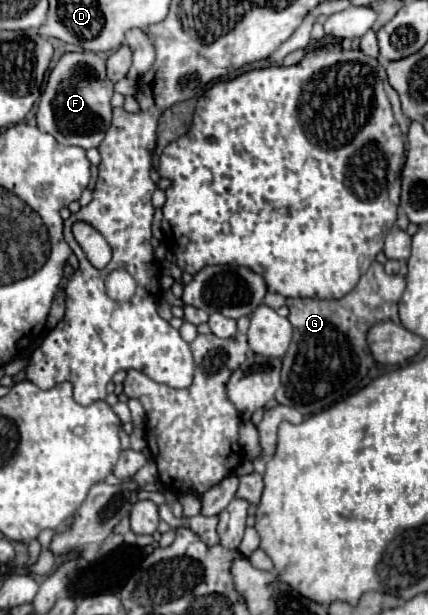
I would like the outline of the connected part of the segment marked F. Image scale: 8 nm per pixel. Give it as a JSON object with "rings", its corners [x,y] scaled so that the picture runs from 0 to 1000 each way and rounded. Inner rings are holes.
{"rings":[[[159,85],[121,111],[107,143],[98,150],[84,195],[98,215],[121,218],[140,234],[187,237],[196,244],[229,241],[248,211],[262,198],[262,169],[266,133],[248,124],[248,98],[220,85]],[[182,117],[220,117],[224,124],[182,124]]]}

